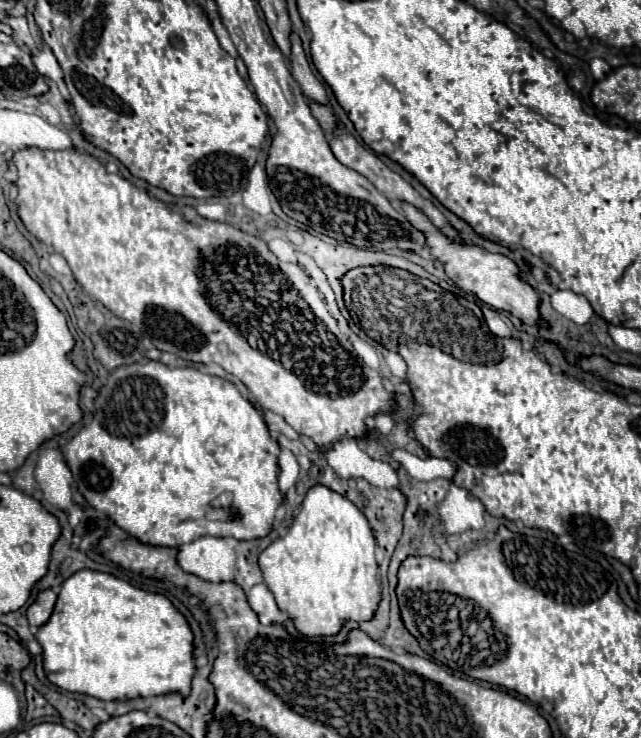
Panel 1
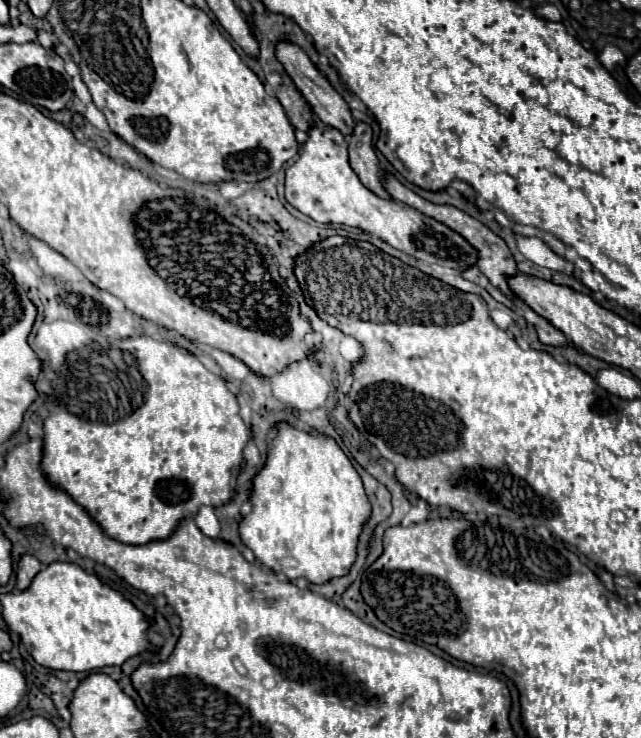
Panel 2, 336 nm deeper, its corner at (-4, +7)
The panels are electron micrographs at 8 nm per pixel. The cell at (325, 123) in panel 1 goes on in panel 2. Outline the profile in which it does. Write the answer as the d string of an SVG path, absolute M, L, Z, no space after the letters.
M357 121L353 133L347 137L349 143L349 163L353 171L359 175L361 183L369 187L379 197L389 197L385 189L381 189L381 173L379 161L373 149L373 131L367 123Z

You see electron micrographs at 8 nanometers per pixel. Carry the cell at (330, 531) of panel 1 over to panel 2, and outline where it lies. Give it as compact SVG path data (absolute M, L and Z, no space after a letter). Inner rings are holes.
M285 423L277 425L277 435L269 449L267 463L253 481L251 503L253 511L241 519L241 541L255 553L257 561L271 571L283 573L289 581L305 577L315 585L323 585L349 573L357 559L359 535L371 517L371 505L365 497L361 477L339 445L329 437L317 433L309 435ZM283 559L289 559L289 563L285 565Z

